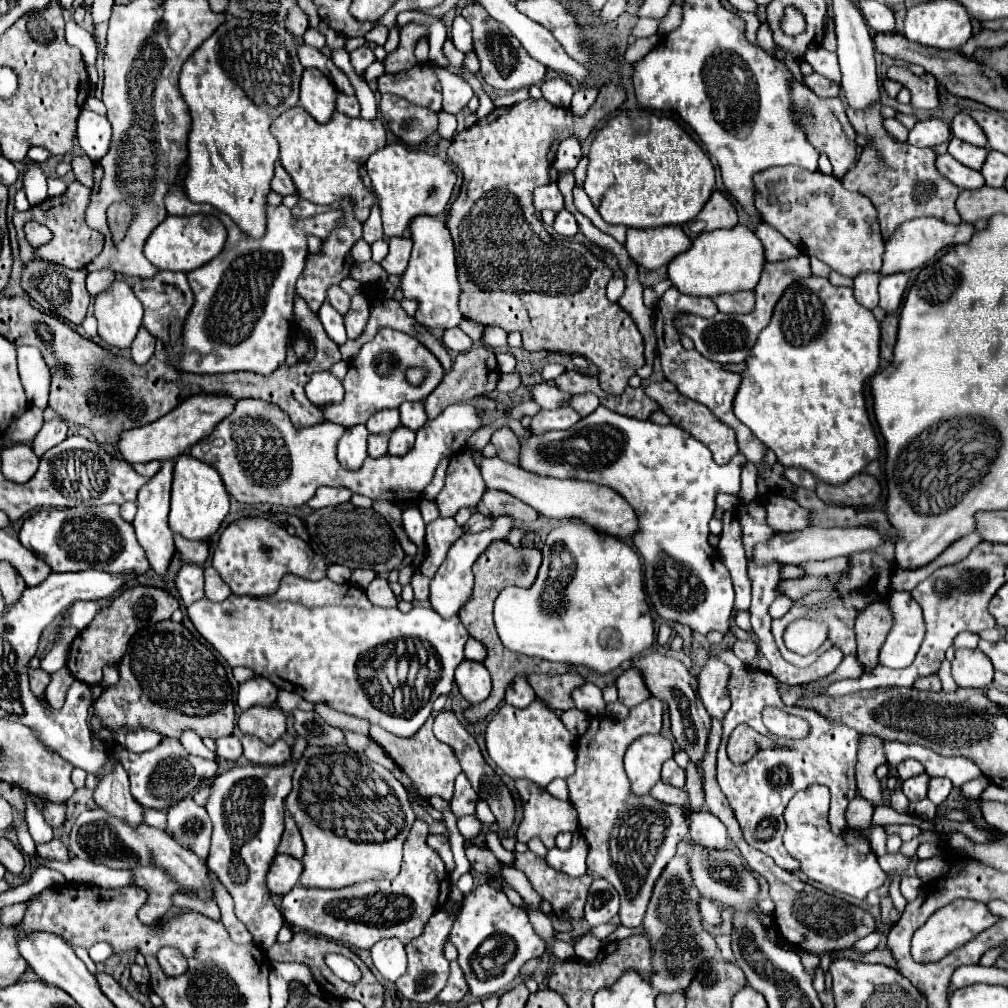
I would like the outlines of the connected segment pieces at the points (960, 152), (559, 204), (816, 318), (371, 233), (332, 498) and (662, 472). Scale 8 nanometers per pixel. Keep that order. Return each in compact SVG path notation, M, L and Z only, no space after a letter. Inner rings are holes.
M952 139L950 145L948 145L948 153L960 161L962 165L970 167L970 169L980 169L988 157L988 149L986 147L976 147L976 145L970 145L970 143L964 143L962 139Z
M548 183L544 187L538 187L534 191L534 207L536 207L536 211L552 209L554 213L558 213L564 207L564 197L558 191L558 185L556 183Z
M810 275L790 285L772 319L746 357L742 385L734 397L734 415L776 453L784 467L802 467L818 481L840 485L878 459L880 447L864 403L864 383L880 363L880 325L872 311L858 305L850 287L834 287L828 279Z
M374 205L370 211L370 217L364 221L364 233L362 239L366 243L374 243L378 239L384 239L384 231L382 231L382 221L380 221L380 207Z
M320 487L316 495L308 501L310 509L322 509L322 507L336 507L340 503L350 501L350 491L344 487Z
M602 405L588 417L580 419L578 425L566 431L550 431L540 435L530 433L528 439L520 439L518 455L518 467L526 469L528 473L542 477L592 481L596 485L612 487L614 491L618 491L618 495L622 495L634 507L640 519L640 531L632 537L632 541L634 545L638 545L638 553L644 561L644 589L650 607L662 621L688 625L700 635L706 635L710 631L724 631L728 627L728 619L734 607L730 573L726 567L714 565L714 559L718 555L716 549L708 545L708 521L714 515L714 499L718 491L738 493L740 471L744 465L746 457L742 453L738 453L726 465L714 463L710 449L676 425L656 425L652 421L632 419L614 413ZM578 435L584 435L584 439L588 441L588 449L584 453L566 449L566 443Z

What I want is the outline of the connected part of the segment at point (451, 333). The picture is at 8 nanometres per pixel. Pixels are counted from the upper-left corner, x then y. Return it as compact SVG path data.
M454 327L454 329L446 329L444 331L444 337L442 337L442 343L446 345L446 349L454 351L454 353L464 353L464 351L470 351L472 349L472 339L460 329L460 327Z

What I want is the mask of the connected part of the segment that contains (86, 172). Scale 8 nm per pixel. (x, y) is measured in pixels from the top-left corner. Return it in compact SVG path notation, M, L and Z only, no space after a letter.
M74 155L72 157L72 167L74 167L74 175L76 179L86 185L92 187L92 175L94 175L94 161L90 161L86 155Z

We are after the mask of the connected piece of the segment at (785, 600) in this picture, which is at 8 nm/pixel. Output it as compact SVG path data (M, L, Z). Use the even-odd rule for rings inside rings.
M779 596L776 598L769 607L769 614L773 619L781 618L794 604L790 598L786 596Z

